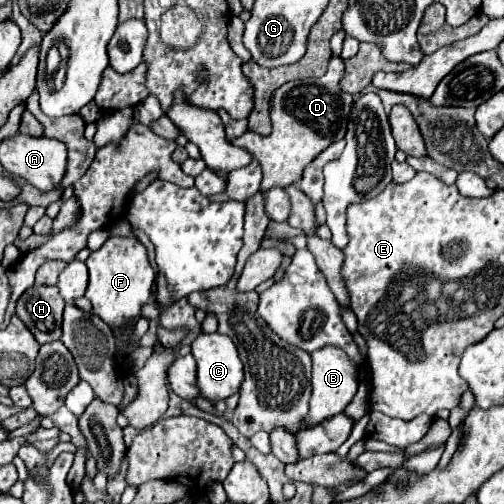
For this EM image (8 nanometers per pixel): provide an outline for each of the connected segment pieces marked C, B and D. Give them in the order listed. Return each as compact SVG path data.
M198 334L198 338L192 342L192 354L198 364L198 374L196 374L196 386L204 398L210 402L216 400L226 400L228 396L236 394L240 390L240 384L244 380L244 368L242 360L238 356L238 350L234 342L228 336L222 334Z
M322 348L312 356L312 396L310 396L310 410L304 418L302 426L312 428L340 412L350 404L352 396L358 388L358 370L354 362L338 348Z
M332 58L322 78L294 80L280 86L270 102L272 132L268 136L246 130L234 140L236 146L246 148L262 166L262 190L272 186L290 186L300 180L308 162L312 162L326 146L342 140L346 134L346 122L354 96L340 90L338 82L344 74L342 58Z

